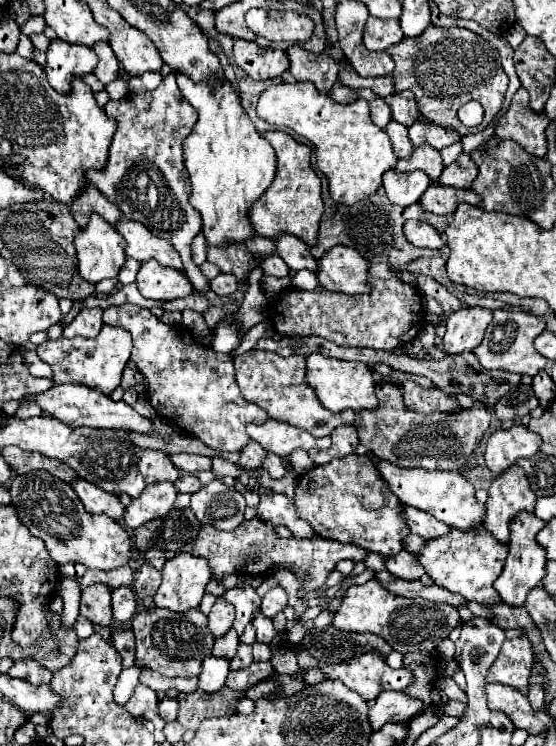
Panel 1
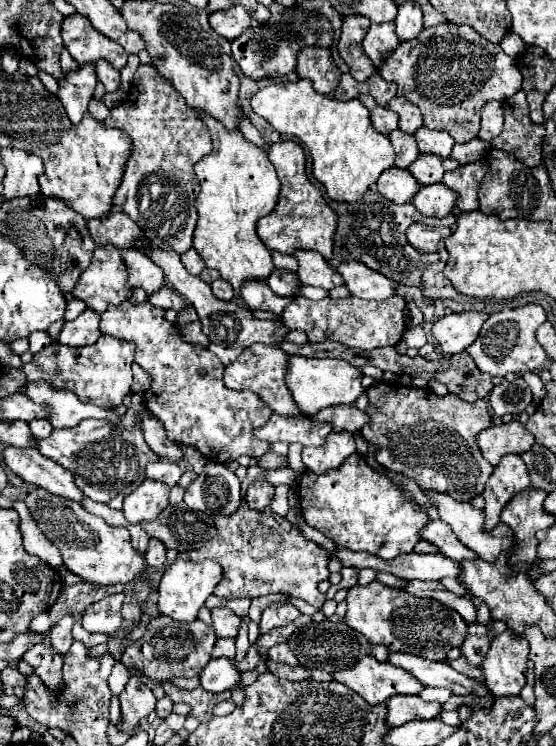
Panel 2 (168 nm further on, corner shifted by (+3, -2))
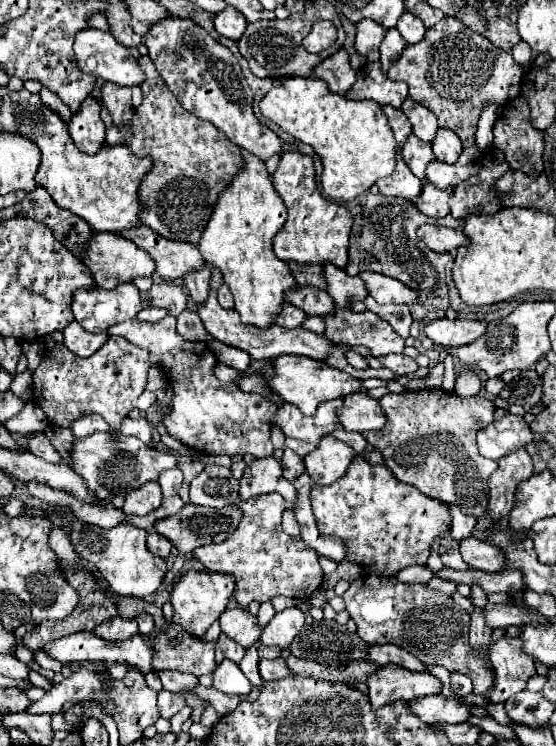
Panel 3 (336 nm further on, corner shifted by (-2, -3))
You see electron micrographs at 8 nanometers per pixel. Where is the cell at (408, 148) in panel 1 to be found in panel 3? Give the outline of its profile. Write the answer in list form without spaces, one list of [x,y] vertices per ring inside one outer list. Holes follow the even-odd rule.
[[[409,136],[409,140],[405,142],[405,146],[401,146],[401,154],[405,164],[413,170],[415,176],[419,176],[421,180],[425,180],[425,168],[427,164],[431,164],[435,160],[431,144],[421,142],[417,136]]]

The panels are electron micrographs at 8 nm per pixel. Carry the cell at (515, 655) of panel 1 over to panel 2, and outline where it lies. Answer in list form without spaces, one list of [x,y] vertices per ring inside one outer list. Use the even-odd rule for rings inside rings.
[[[500,633],[492,639],[490,651],[482,663],[486,687],[494,697],[518,695],[526,685],[528,667],[528,641]]]

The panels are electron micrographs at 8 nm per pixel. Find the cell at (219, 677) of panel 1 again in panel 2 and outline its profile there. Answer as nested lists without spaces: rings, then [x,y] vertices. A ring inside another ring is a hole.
[[[210,659],[208,665],[204,667],[202,675],[200,675],[202,687],[210,693],[220,693],[220,691],[230,691],[236,687],[236,683],[240,681],[240,673],[236,671],[236,667],[232,665],[230,659]]]

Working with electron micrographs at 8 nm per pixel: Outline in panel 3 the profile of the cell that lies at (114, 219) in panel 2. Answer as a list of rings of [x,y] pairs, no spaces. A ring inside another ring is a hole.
[[[145,224],[125,230],[121,232],[121,236],[133,240],[155,260],[155,272],[161,278],[177,280],[177,278],[183,278],[185,272],[193,272],[205,266],[205,260],[201,258],[197,244],[167,240]]]

